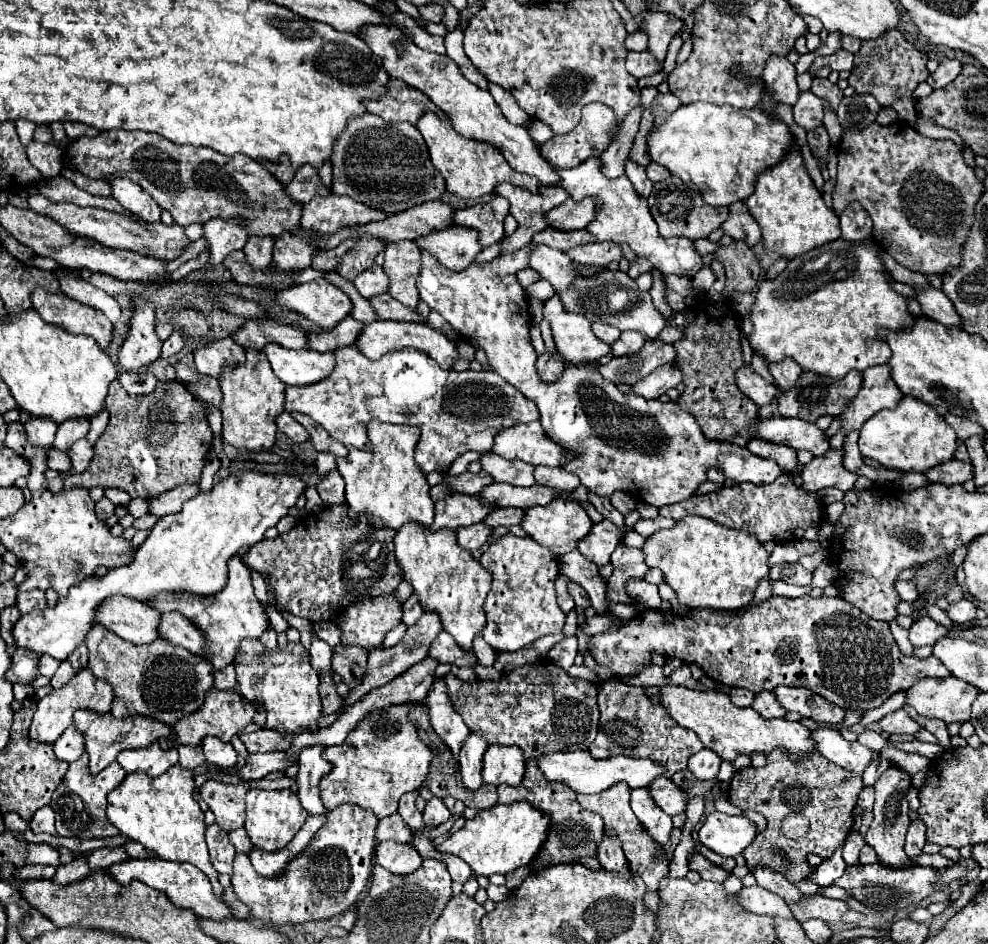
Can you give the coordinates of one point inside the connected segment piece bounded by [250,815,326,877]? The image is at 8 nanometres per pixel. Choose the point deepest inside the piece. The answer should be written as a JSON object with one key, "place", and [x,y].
{"place":[270,864]}

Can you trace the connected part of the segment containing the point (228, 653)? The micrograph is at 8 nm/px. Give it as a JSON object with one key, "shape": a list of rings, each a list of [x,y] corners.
{"shape":[[[234,555],[228,563],[228,583],[218,595],[158,595],[154,603],[148,603],[150,607],[156,607],[156,611],[176,611],[182,613],[186,619],[194,619],[196,627],[204,633],[206,645],[204,645],[204,657],[214,665],[214,669],[224,669],[234,661],[234,655],[238,651],[238,645],[242,639],[258,639],[268,629],[266,613],[262,611],[260,601],[254,597],[254,589],[250,583],[250,571],[244,567],[242,559]]]}

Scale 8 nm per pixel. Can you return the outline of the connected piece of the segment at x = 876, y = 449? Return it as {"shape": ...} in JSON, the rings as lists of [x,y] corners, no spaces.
{"shape":[[[906,395],[896,409],[882,409],[872,415],[860,429],[860,453],[874,459],[882,467],[896,471],[924,473],[954,457],[956,433],[926,403]]]}

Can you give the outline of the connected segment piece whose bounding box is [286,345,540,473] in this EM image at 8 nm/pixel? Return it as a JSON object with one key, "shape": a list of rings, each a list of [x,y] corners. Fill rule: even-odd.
{"shape":[[[352,345],[338,347],[334,355],[336,367],[330,377],[308,387],[286,389],[286,411],[298,411],[312,417],[334,439],[358,449],[368,447],[366,423],[370,419],[418,425],[422,437],[416,445],[416,465],[426,473],[446,473],[452,461],[466,451],[492,451],[498,431],[514,427],[514,423],[540,419],[534,401],[526,399],[514,385],[494,375],[494,371],[450,373],[416,349],[386,353],[378,361],[370,361]],[[454,405],[456,411],[450,411]]]}

